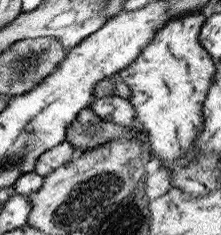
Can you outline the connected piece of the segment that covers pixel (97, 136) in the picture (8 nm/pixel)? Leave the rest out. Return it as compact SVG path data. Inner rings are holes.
M92 105L82 109L77 115L77 120L68 128L65 141L73 144L77 154L97 148L99 144L115 138L132 136L131 128L121 128L110 120L99 120L92 111Z

